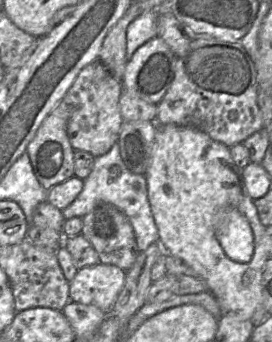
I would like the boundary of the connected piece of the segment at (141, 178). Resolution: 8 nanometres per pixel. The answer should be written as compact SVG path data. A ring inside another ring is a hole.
M115 143L106 154L95 157L92 171L83 181L84 185L80 194L68 207L62 210L65 220L73 217L83 218L97 205L109 203L117 207L129 219L140 252L147 250L151 244L159 241L159 232L148 200L146 178L144 175L132 173L127 169L121 158L118 143ZM114 165L121 168L121 175L116 179L110 176L110 168Z

